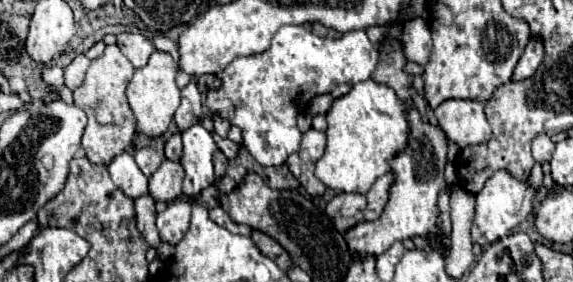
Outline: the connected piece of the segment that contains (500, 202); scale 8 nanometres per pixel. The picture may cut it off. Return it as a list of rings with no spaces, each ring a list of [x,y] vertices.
[[[498,170],[494,176],[486,180],[484,188],[476,194],[476,214],[474,214],[476,230],[472,230],[472,242],[484,246],[508,234],[512,228],[516,228],[520,222],[528,218],[528,214],[532,212],[532,200],[534,200],[534,190],[526,182],[516,180],[508,172]]]

